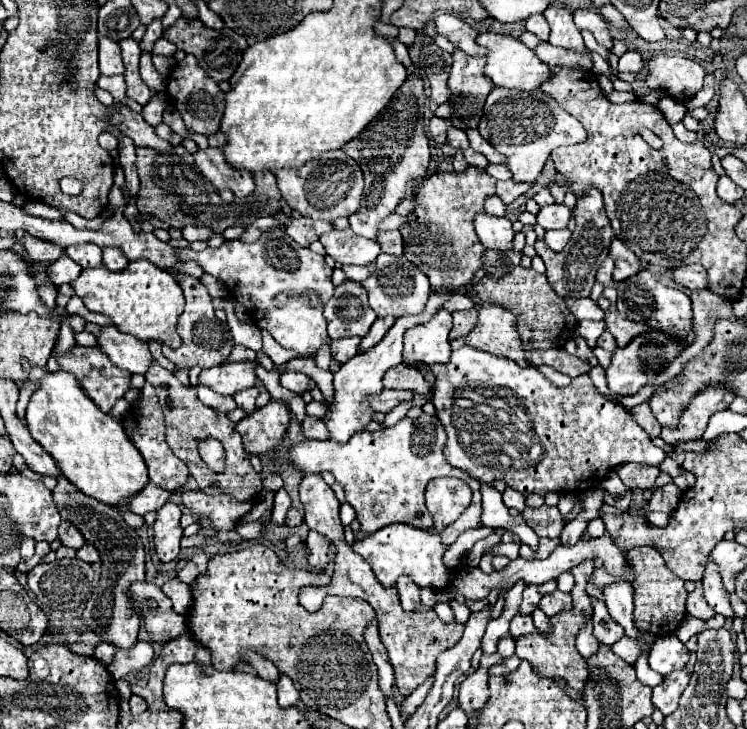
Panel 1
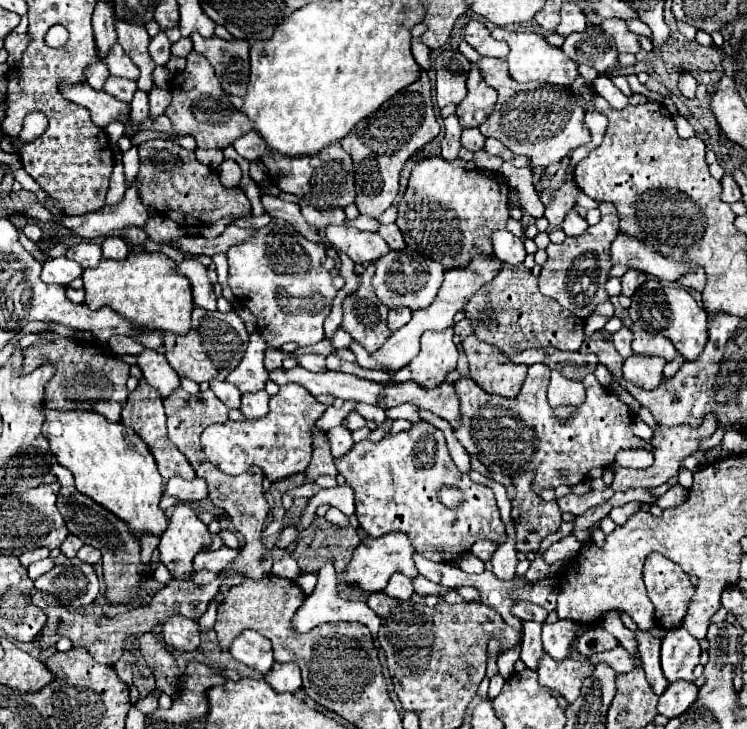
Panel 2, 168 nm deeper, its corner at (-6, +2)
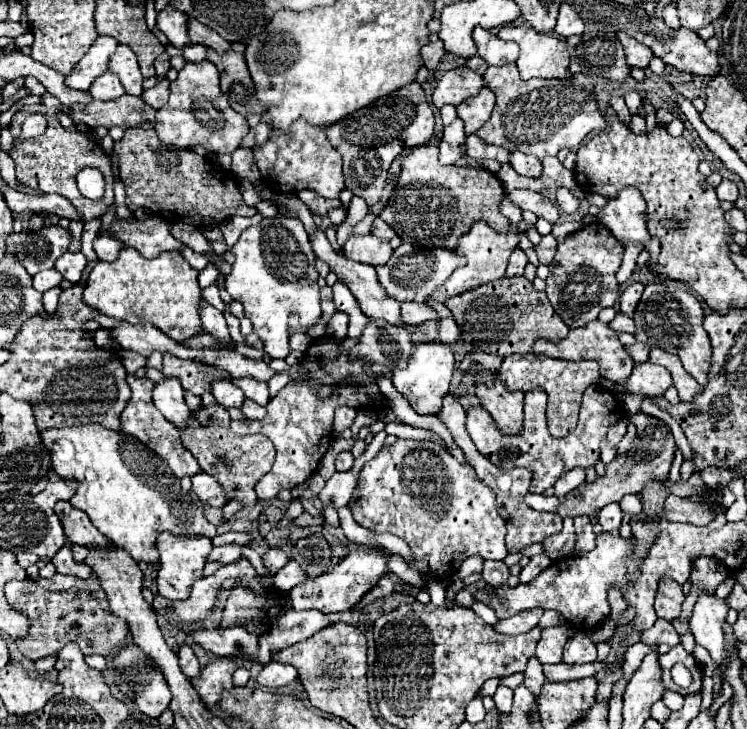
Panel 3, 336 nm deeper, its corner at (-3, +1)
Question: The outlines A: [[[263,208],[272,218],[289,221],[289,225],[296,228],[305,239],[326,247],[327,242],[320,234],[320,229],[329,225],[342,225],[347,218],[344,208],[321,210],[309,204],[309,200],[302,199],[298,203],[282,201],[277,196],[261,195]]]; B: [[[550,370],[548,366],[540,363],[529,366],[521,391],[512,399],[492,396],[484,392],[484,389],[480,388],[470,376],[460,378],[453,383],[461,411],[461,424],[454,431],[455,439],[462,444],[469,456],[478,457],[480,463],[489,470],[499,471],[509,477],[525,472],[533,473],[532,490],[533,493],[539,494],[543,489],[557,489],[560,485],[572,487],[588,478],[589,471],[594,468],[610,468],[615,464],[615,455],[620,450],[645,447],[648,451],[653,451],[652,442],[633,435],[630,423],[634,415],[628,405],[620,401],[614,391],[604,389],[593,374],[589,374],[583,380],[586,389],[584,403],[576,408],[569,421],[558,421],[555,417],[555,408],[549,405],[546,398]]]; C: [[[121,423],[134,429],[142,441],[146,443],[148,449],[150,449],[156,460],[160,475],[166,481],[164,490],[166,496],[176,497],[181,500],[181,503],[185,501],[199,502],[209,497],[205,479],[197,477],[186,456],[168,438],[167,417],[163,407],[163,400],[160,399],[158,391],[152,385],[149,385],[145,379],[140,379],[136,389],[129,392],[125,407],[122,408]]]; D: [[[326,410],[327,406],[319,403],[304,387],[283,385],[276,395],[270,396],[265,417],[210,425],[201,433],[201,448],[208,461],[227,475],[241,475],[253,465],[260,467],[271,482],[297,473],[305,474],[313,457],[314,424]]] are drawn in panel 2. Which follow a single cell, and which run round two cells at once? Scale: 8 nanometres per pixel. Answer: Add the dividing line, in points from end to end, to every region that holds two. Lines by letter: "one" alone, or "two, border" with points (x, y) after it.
A: two, border (299, 204), (302, 216), (319, 230)
B: one
C: two, border (196, 477), (187, 479), (181, 476), (172, 476), (166, 481)
D: one

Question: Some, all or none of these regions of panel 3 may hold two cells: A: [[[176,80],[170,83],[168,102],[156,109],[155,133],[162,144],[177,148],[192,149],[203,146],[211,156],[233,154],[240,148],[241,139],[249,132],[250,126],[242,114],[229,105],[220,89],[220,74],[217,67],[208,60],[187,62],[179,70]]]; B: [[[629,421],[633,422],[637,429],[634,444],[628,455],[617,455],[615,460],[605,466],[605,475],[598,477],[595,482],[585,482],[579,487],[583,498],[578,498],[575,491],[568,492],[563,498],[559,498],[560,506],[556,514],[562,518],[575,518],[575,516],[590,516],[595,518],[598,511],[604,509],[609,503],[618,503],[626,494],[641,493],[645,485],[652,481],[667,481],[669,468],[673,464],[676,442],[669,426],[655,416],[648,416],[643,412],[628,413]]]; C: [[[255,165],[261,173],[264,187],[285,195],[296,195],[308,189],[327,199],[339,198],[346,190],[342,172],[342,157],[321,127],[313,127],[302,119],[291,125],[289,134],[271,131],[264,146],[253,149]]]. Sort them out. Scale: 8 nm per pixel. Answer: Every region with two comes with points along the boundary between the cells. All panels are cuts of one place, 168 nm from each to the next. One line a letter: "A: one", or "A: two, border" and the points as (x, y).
A: one
B: one
C: one

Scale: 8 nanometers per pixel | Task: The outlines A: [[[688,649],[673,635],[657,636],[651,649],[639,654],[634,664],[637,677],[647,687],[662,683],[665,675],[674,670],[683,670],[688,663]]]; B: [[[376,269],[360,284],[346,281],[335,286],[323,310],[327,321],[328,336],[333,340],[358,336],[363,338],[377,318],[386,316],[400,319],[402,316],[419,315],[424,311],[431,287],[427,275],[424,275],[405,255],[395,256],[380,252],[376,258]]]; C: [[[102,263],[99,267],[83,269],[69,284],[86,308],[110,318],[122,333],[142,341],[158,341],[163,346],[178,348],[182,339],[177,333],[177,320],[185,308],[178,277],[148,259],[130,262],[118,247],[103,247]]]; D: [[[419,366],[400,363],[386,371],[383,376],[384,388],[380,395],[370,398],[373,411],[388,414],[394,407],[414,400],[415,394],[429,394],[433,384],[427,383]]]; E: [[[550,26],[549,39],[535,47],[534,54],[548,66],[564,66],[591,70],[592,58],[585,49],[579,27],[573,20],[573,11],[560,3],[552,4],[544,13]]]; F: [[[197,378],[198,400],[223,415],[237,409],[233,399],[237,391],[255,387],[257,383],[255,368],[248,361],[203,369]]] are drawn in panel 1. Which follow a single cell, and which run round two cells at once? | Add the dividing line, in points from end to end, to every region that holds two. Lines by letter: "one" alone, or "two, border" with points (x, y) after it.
A: two, border (648, 651), (647, 662), (649, 666), (663, 676)
B: two, border (361, 283), (361, 286), (366, 291), (369, 306), (377, 317)
C: two, border (130, 263), (121, 270), (115, 271), (102, 266)
D: two, border (385, 388), (409, 389), (415, 393)
E: two, border (546, 42), (574, 51), (585, 52)
F: two, border (198, 386), (200, 384), (209, 386), (222, 394), (232, 396)

